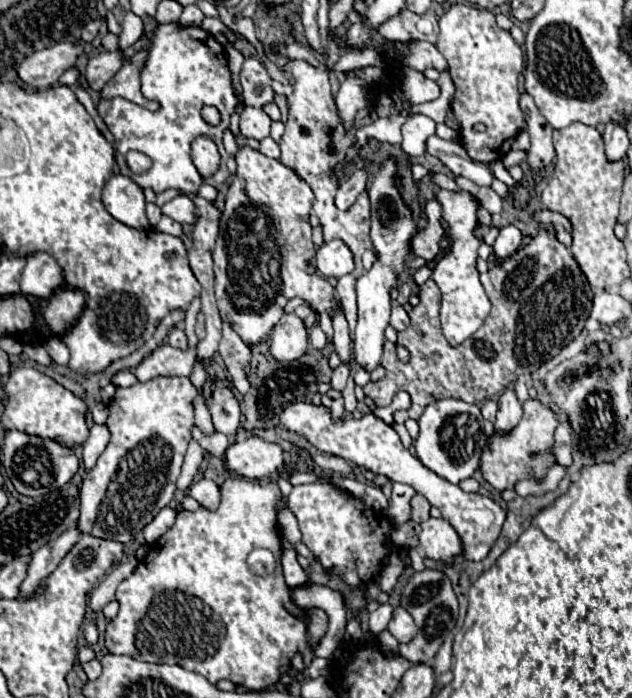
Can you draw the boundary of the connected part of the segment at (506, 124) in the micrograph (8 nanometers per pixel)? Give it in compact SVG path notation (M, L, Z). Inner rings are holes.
M453 4L439 18L439 28L437 48L447 58L455 84L451 110L461 122L461 144L471 158L493 162L509 152L523 126L517 90L523 72L523 50L507 30L497 26L493 12L471 4Z

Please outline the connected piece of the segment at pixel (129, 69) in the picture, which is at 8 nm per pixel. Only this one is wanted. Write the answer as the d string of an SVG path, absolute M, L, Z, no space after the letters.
M139 50L139 54L135 54L135 58L129 58L123 64L123 68L101 90L101 98L123 96L139 106L149 106L151 110L157 110L157 104L147 102L139 90L139 70L143 70L143 62L147 62L147 50Z

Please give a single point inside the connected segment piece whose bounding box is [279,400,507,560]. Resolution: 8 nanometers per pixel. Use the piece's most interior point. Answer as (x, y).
(367, 441)

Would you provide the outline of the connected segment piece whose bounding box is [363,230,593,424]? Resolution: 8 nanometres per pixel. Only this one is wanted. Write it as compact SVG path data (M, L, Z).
M541 230L525 248L517 250L495 268L489 268L483 274L483 288L493 304L491 314L485 318L479 332L461 346L451 346L439 326L439 286L433 280L421 286L419 304L409 312L411 324L399 332L397 338L399 344L409 348L411 362L403 364L395 354L395 344L385 342L381 360L385 376L363 388L377 406L389 406L393 396L401 390L411 396L411 408L395 412L395 422L403 424L407 418L417 420L425 404L441 398L461 398L475 404L501 394L521 374L527 374L531 364L539 368L539 364L551 360L563 346L575 340L591 312L593 294L587 278L571 252L557 242L551 230Z

